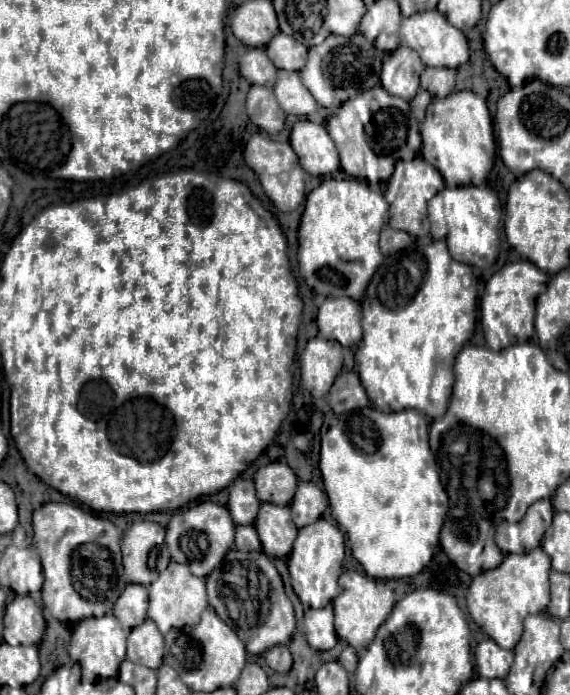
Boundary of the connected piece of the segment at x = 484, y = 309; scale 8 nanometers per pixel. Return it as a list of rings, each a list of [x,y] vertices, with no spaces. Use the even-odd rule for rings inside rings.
[[[530,261],[508,263],[490,277],[490,281],[486,283],[484,295],[480,299],[480,323],[486,337],[486,345],[492,351],[500,351],[506,345],[526,343],[532,339],[536,297],[544,293],[546,283],[548,283],[548,275],[542,273]]]

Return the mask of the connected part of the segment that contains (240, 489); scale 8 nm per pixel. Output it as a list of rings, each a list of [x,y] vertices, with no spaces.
[[[236,479],[228,489],[230,489],[228,511],[234,519],[234,523],[236,525],[252,525],[258,515],[258,509],[260,509],[260,501],[254,491],[254,481]]]

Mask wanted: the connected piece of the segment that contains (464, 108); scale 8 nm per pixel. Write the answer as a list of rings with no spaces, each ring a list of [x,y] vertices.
[[[458,91],[444,99],[432,99],[422,123],[422,157],[434,165],[448,187],[484,185],[494,167],[496,139],[486,101],[474,91]]]

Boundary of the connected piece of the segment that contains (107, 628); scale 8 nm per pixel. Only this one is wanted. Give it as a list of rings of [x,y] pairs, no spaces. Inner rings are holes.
[[[114,615],[90,617],[76,625],[68,653],[76,663],[80,663],[82,675],[88,675],[92,679],[114,677],[118,675],[120,663],[126,659],[126,631],[118,625],[118,619]]]

